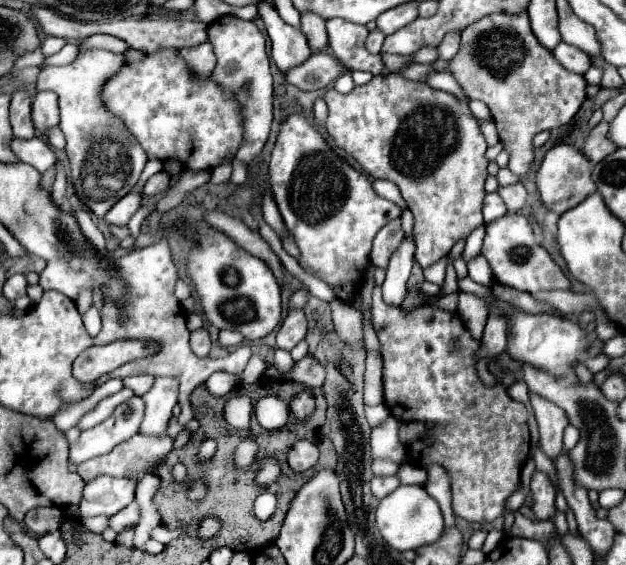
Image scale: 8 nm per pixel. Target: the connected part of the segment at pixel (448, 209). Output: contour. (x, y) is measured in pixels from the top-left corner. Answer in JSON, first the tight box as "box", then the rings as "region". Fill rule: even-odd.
{"box":[324,74,488,268],"region":[[[400,74],[374,76],[368,84],[356,86],[350,94],[340,94],[334,88],[330,88],[326,90],[324,100],[328,104],[326,130],[336,140],[336,144],[350,152],[368,174],[372,174],[374,178],[392,180],[400,188],[416,220],[414,258],[422,268],[436,264],[452,250],[452,246],[460,238],[468,236],[476,226],[484,224],[482,200],[486,196],[484,180],[488,174],[488,160],[484,158],[484,152],[488,146],[466,102],[456,100],[448,92],[434,90],[426,82],[406,80]]]}

